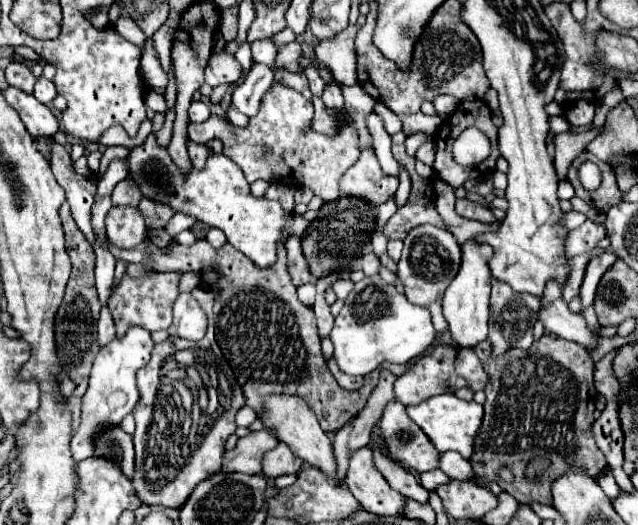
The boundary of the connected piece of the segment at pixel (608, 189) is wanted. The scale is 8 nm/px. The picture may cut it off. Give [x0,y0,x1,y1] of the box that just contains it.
[585,160,621,210]

